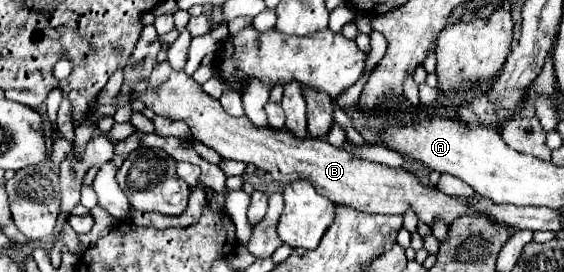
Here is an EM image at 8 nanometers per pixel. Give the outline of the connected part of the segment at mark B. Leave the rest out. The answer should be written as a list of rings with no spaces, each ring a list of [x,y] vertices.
[[[172,71],[170,79],[156,89],[150,89],[146,81],[140,81],[132,87],[132,91],[156,115],[168,117],[172,121],[184,121],[192,129],[192,135],[196,141],[204,143],[206,147],[212,147],[224,159],[252,163],[258,169],[268,171],[282,185],[290,185],[292,181],[306,179],[316,187],[320,195],[328,197],[330,201],[338,205],[346,205],[362,213],[404,215],[404,211],[412,207],[418,219],[428,225],[432,225],[436,217],[442,217],[446,223],[452,223],[460,215],[478,215],[462,199],[444,195],[436,187],[424,187],[406,169],[392,169],[380,163],[354,157],[346,149],[338,149],[330,145],[326,139],[314,141],[314,137],[304,137],[302,141],[298,141],[298,137],[290,137],[290,133],[286,131],[278,131],[270,127],[256,127],[246,115],[232,117],[222,109],[220,101],[206,95],[202,87],[192,77],[188,77],[184,71],[180,73]]]

